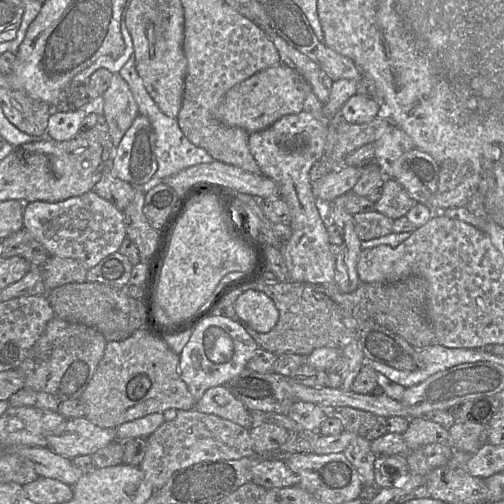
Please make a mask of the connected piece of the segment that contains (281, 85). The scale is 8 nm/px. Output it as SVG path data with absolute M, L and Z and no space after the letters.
M278 65L259 71L233 86L217 108L217 118L232 127L242 128L249 134L262 131L285 115L303 111L310 85L292 68Z

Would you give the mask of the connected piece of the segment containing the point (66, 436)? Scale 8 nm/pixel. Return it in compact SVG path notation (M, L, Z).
M85 416L66 419L47 436L47 447L69 459L92 455L116 440L116 429L102 428Z

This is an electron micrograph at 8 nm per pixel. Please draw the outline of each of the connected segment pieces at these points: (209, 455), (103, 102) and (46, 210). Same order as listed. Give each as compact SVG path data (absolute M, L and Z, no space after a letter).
M196 409L178 410L174 420L165 421L147 439L148 447L139 467L155 490L163 487L175 472L192 465L204 461L237 460L254 453L250 430Z
M119 73L112 75L109 88L100 99L97 99L93 109L105 116L114 148L117 148L139 114L129 85Z
M94 191L60 202L26 203L24 205L24 228L52 256L76 259L88 270L108 255L119 251L127 236L123 212Z

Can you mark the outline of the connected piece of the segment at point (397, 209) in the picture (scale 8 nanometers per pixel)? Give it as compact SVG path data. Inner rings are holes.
M386 178L380 199L375 202L377 211L392 220L404 217L415 204L407 191L394 179Z

